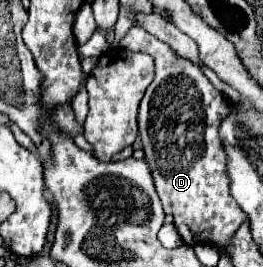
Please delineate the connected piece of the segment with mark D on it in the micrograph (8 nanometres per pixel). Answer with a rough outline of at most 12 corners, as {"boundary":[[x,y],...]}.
{"boundary":[[141,26],[155,80],[139,136],[185,244],[227,248],[227,98]]}

